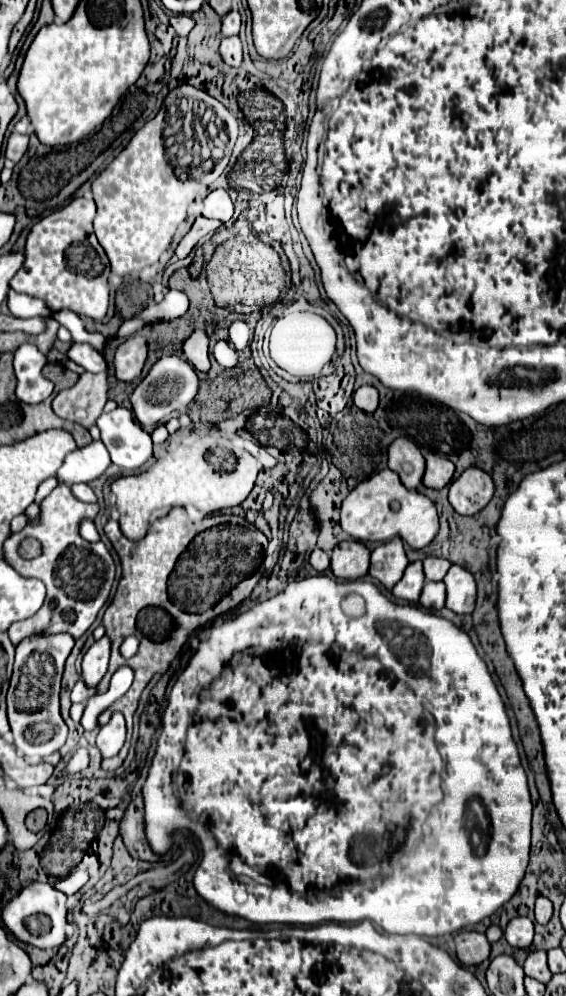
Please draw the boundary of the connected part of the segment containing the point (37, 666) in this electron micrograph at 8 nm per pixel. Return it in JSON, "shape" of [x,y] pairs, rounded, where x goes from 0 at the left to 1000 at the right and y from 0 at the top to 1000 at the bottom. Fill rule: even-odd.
{"shape":[[[58,638],[30,650],[27,672],[19,680],[19,692],[12,696],[12,720],[23,734],[27,750],[44,758],[90,758],[104,754],[118,744],[118,728],[104,714],[104,694],[111,668],[129,652],[129,640],[104,638]],[[55,670],[62,674],[55,674]],[[58,688],[58,692],[55,692]]]}

